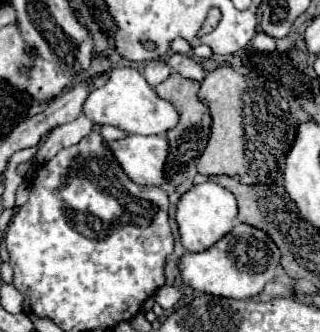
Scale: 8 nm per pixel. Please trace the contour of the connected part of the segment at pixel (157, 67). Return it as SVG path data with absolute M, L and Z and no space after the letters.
M155 59L155 61L149 61L147 65L145 65L145 79L147 79L147 83L149 85L159 85L161 81L165 81L169 75L171 75L171 69L169 69L169 65L165 63L165 59Z

